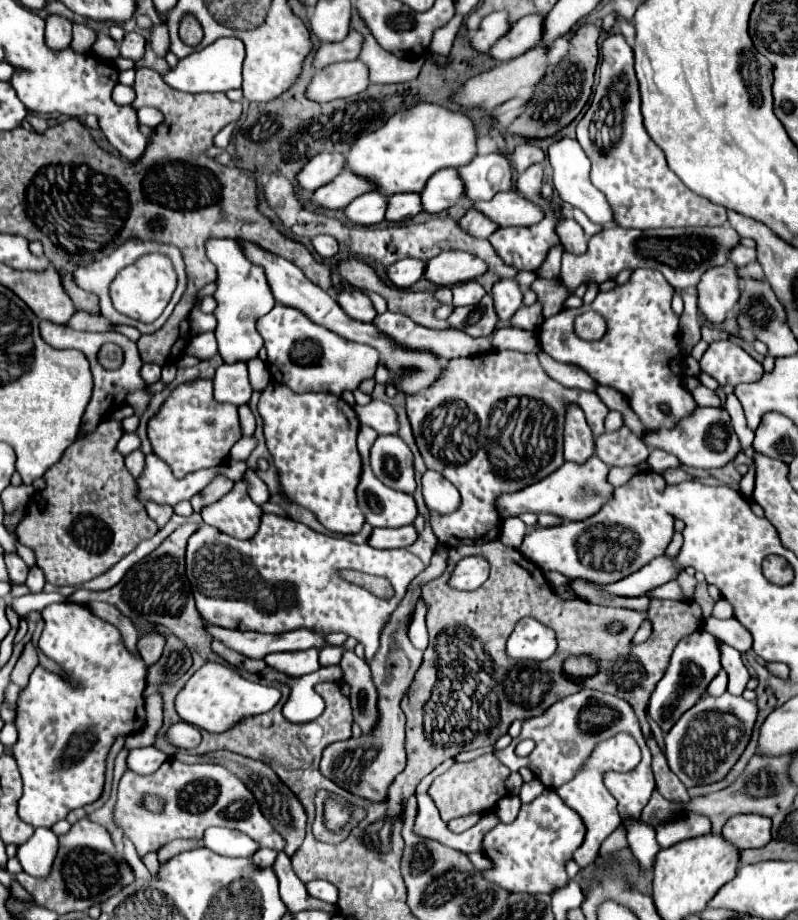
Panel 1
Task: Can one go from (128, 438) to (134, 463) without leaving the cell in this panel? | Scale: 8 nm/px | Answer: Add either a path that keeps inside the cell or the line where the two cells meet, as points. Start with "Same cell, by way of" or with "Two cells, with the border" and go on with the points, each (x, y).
Two cells, with the border (124, 456), (131, 453), (131, 451), (135, 451), (135, 449), (140, 448)

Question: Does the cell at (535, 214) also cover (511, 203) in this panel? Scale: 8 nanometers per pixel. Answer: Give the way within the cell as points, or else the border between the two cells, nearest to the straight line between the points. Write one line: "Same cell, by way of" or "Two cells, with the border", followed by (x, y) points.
Same cell, by way of (523, 212)

